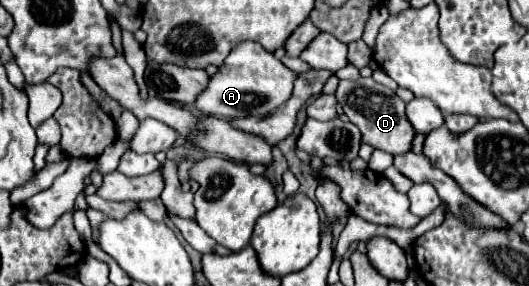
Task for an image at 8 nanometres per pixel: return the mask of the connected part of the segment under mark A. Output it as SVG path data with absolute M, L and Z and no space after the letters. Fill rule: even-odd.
M242 41L232 47L230 55L226 57L224 65L214 73L206 85L206 89L196 97L194 107L210 117L224 117L236 119L246 115L264 117L272 113L280 103L284 103L292 95L292 83L296 73L284 67L272 53L264 51L260 43Z

